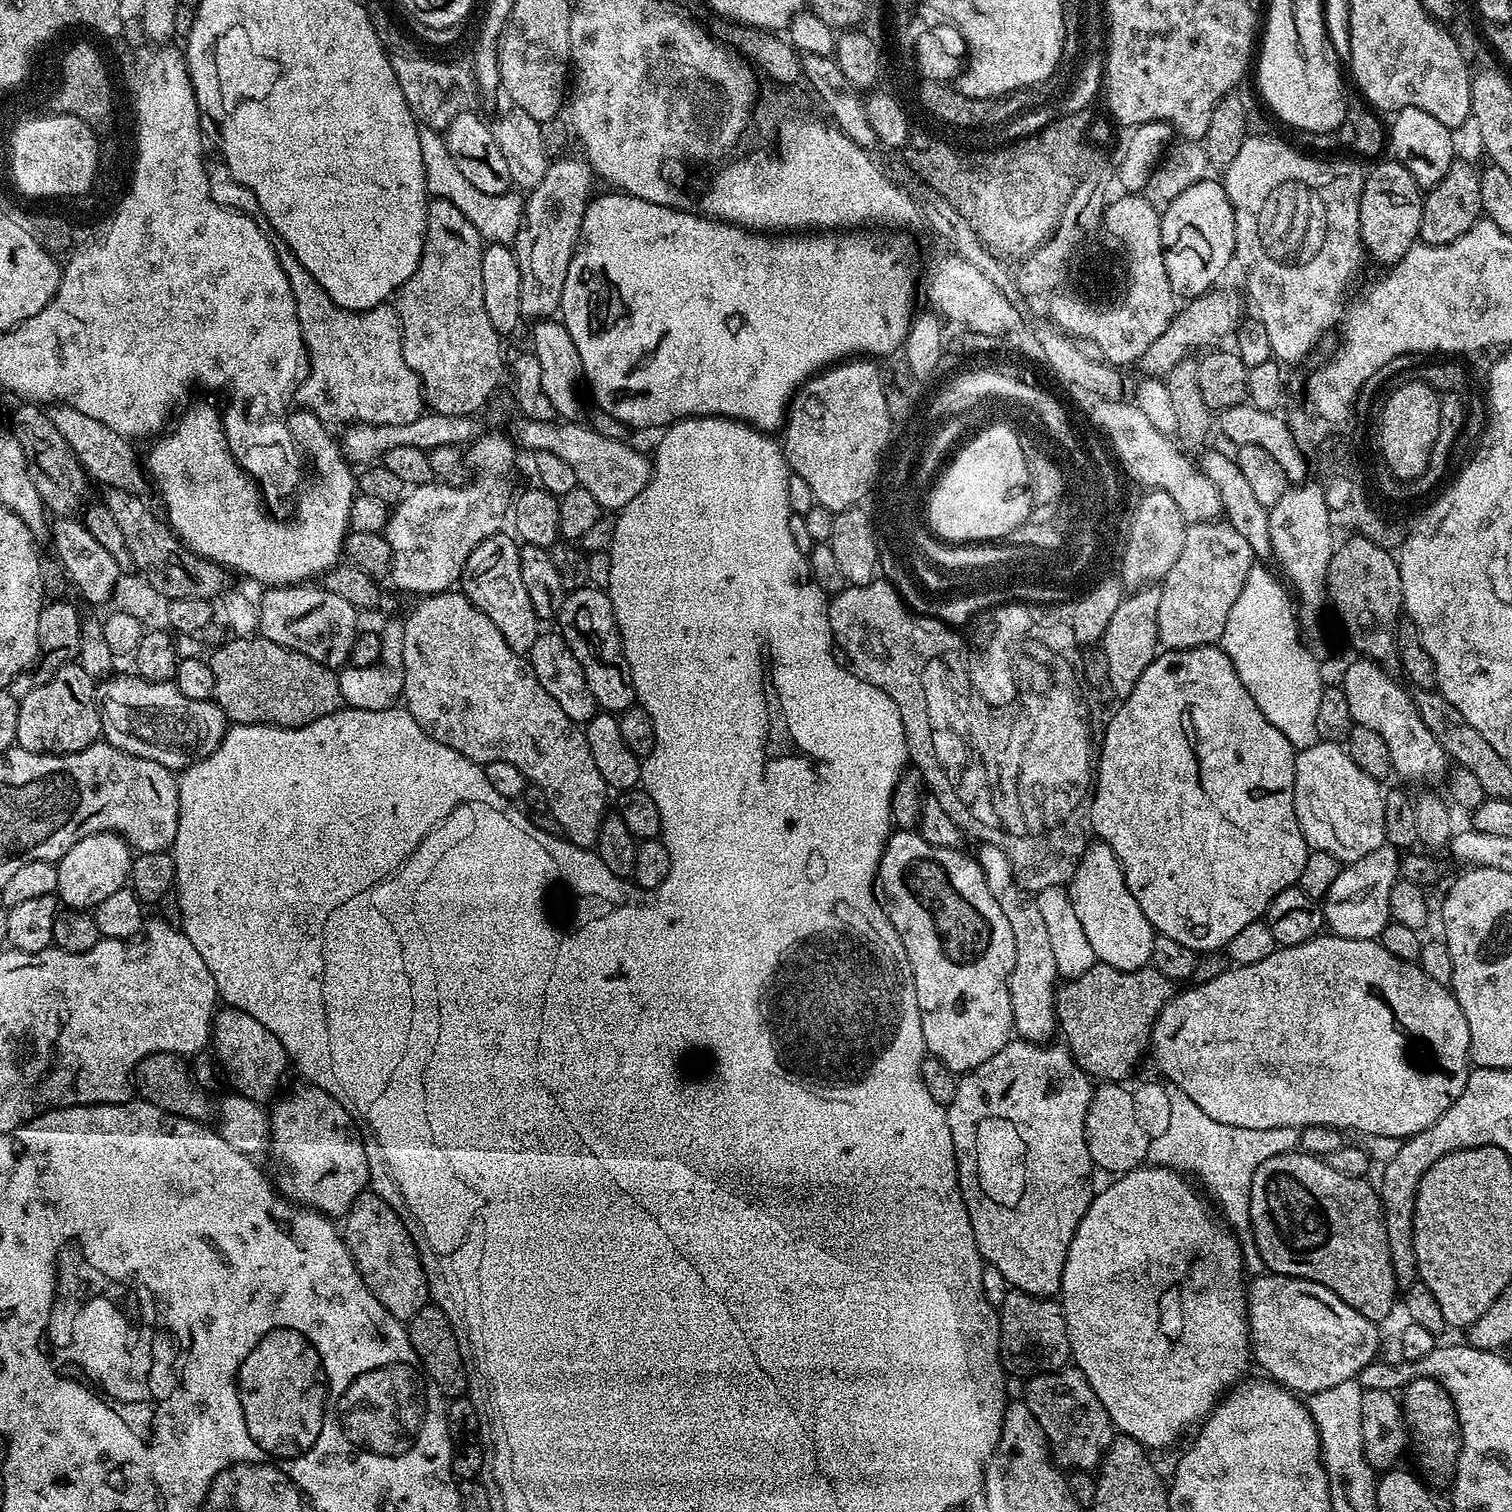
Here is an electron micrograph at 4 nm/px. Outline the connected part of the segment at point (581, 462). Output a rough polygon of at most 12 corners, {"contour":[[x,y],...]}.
{"contour":[[525,419],[519,447],[550,450],[604,510],[648,485],[652,460],[587,423]]}

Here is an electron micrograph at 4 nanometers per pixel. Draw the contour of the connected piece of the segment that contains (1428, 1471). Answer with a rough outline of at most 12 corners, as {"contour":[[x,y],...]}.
{"contour":[[1423,1376],[1402,1407],[1419,1471],[1447,1489],[1460,1457],[1450,1394]]}

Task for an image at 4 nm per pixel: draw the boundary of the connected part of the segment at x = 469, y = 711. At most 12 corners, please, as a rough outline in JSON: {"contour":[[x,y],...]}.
{"contour":[[463,591],[403,621],[403,707],[546,790],[592,848],[610,808],[583,727]]}

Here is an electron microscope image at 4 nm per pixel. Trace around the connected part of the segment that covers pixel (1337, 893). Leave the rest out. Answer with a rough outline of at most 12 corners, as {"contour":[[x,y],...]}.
{"contour":[[1399,849],[1341,867],[1322,902],[1333,935],[1373,940],[1391,921]]}

